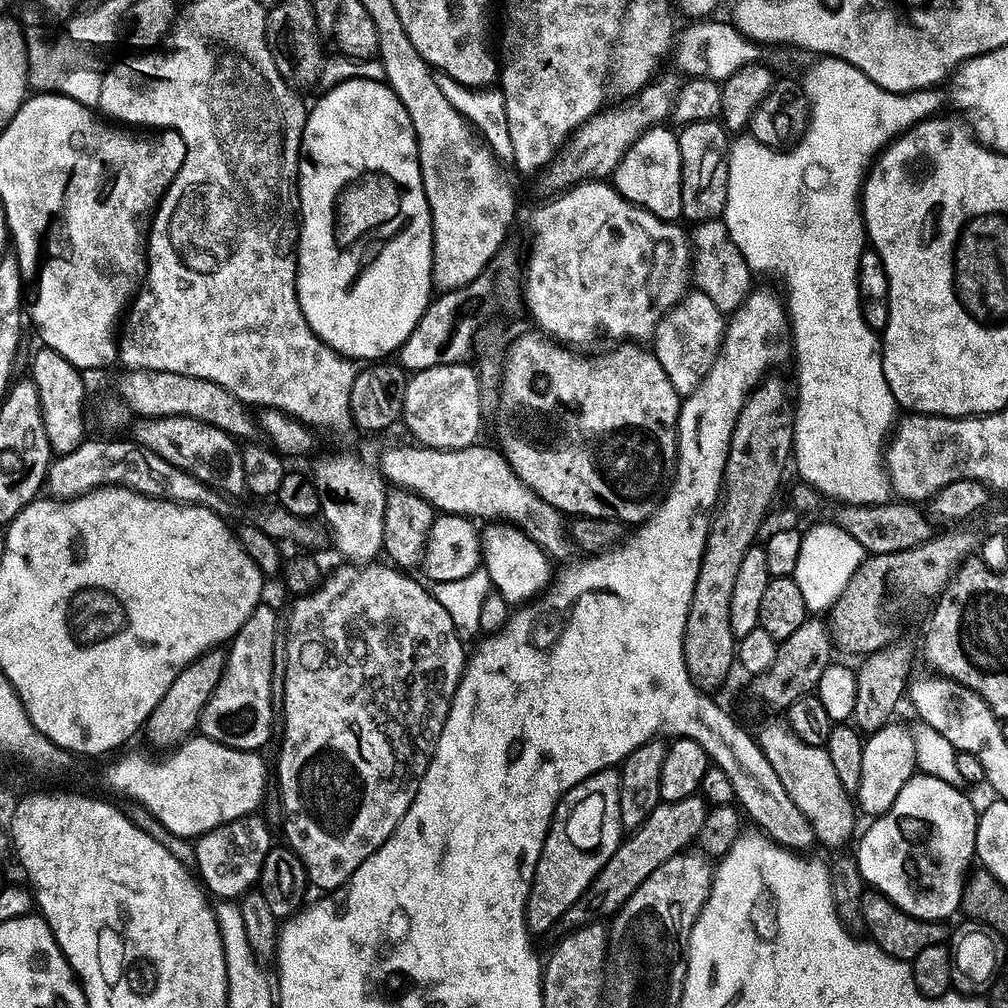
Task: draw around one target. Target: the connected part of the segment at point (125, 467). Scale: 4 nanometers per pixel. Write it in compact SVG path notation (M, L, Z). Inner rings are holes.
M104 438L108 440L85 439L84 444L76 452L69 456L59 457L53 463L51 470L48 471L48 481L46 483L46 492L51 499L59 500L77 500L80 496L85 496L91 492L97 492L99 488L128 488L131 492L137 492L143 496L149 496L155 500L169 500L171 504L189 504L210 510L214 514L225 518L232 518L236 508L233 497L226 496L224 493L198 482L194 474L186 474L186 470L178 470L178 466L170 466L166 458L158 458L148 448L136 443L135 439L112 440L116 438Z

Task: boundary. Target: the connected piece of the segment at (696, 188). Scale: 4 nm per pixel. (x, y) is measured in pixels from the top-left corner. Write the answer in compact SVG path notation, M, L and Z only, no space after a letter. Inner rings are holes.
M716 120L702 121L685 127L679 133L682 150L682 210L683 219L689 220L692 226L720 220L726 210L726 198L730 186L728 173L728 153L730 151L730 133L723 123Z

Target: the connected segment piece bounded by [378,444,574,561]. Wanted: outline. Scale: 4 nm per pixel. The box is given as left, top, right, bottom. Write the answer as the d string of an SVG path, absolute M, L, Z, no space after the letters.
M483 444L452 452L409 445L396 446L386 451L378 461L381 475L387 483L400 490L417 493L423 500L430 502L435 510L445 515L509 523L523 530L555 561L572 558L570 556L574 553L574 545L563 513L538 498L536 492L521 482L503 451Z

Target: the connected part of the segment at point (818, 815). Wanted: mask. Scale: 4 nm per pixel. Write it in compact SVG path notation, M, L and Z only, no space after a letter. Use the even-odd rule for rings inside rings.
M787 723L768 724L758 732L760 749L770 758L770 766L778 770L778 778L782 778L782 786L786 786L786 794L802 810L806 822L812 824L816 835L816 844L825 844L828 848L844 850L848 843L857 835L856 816L858 808L853 797L842 790L842 782L834 770L834 762L830 762L828 748L806 746L804 742L788 729Z

